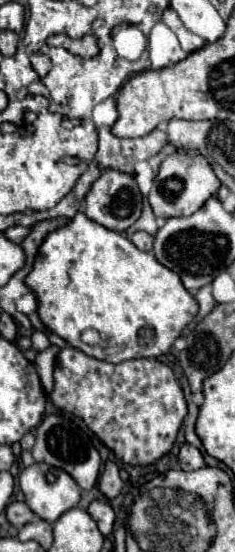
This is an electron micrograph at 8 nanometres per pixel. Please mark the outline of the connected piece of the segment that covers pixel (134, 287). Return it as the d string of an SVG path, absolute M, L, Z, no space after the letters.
M81 211L65 227L61 227L61 229L57 229L57 231L53 231L53 233L47 235L47 239L43 241L43 245L39 249L37 261L33 265L33 271L29 273L29 277L25 281L27 281L27 285L33 289L33 293L39 299L39 317L45 323L47 329L51 329L53 333L57 333L61 339L65 339L73 347L81 349L89 357L103 359L103 361L109 361L109 363L121 363L121 361L129 361L129 359L137 359L137 357L161 357L161 355L165 355L171 349L171 345L175 343L175 339L181 335L181 331L195 319L195 315L199 311L199 305L197 305L195 297L183 287L181 277L177 277L177 273L173 273L171 269L167 269L165 265L161 265L153 257L153 253L147 253L147 251L137 249L121 233L111 231L111 229L105 229L103 225L97 225L95 221L89 221L89 217L85 217L85 213L81 213Z

